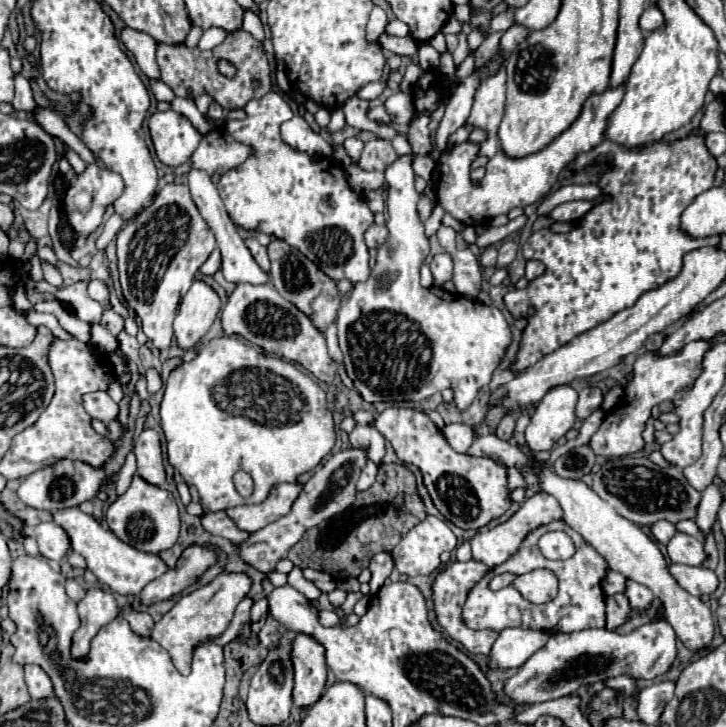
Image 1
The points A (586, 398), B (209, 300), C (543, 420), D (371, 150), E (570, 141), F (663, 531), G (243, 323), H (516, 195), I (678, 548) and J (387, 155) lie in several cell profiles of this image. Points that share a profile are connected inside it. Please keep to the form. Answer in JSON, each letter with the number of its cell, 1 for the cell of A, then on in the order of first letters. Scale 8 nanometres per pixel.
{"A":1,"B":2,"C":3,"D":4,"E":5,"F":6,"G":7,"H":5,"I":8,"J":4}

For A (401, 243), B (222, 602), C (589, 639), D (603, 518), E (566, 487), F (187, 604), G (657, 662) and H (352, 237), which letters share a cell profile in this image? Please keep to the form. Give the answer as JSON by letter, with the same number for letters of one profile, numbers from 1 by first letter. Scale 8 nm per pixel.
{"A":1,"B":2,"C":3,"D":4,"E":4,"F":2,"G":3,"H":5}

